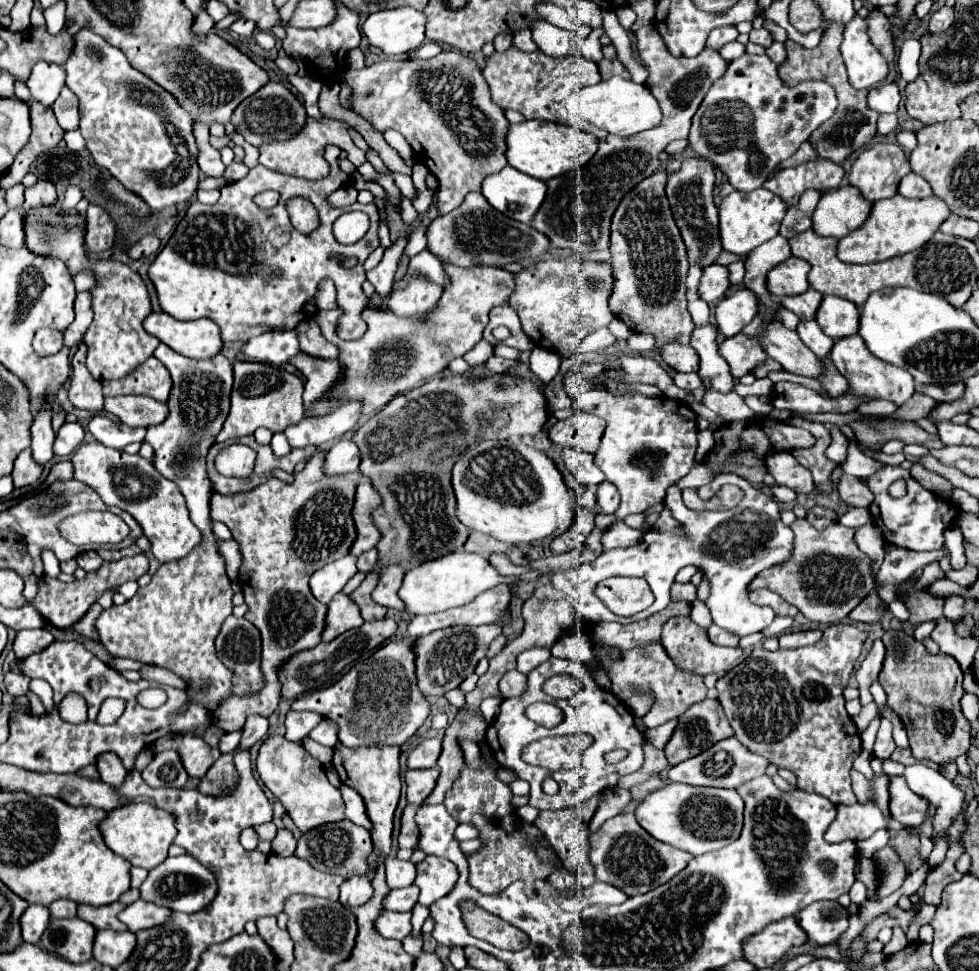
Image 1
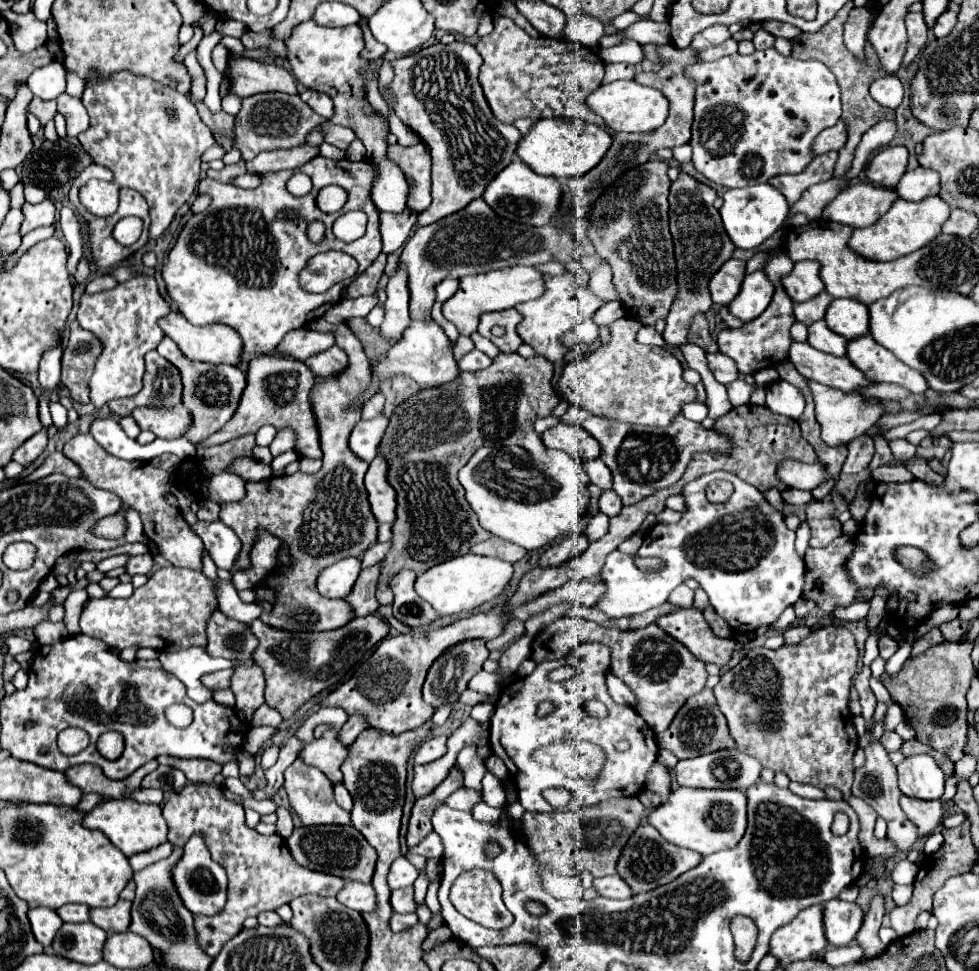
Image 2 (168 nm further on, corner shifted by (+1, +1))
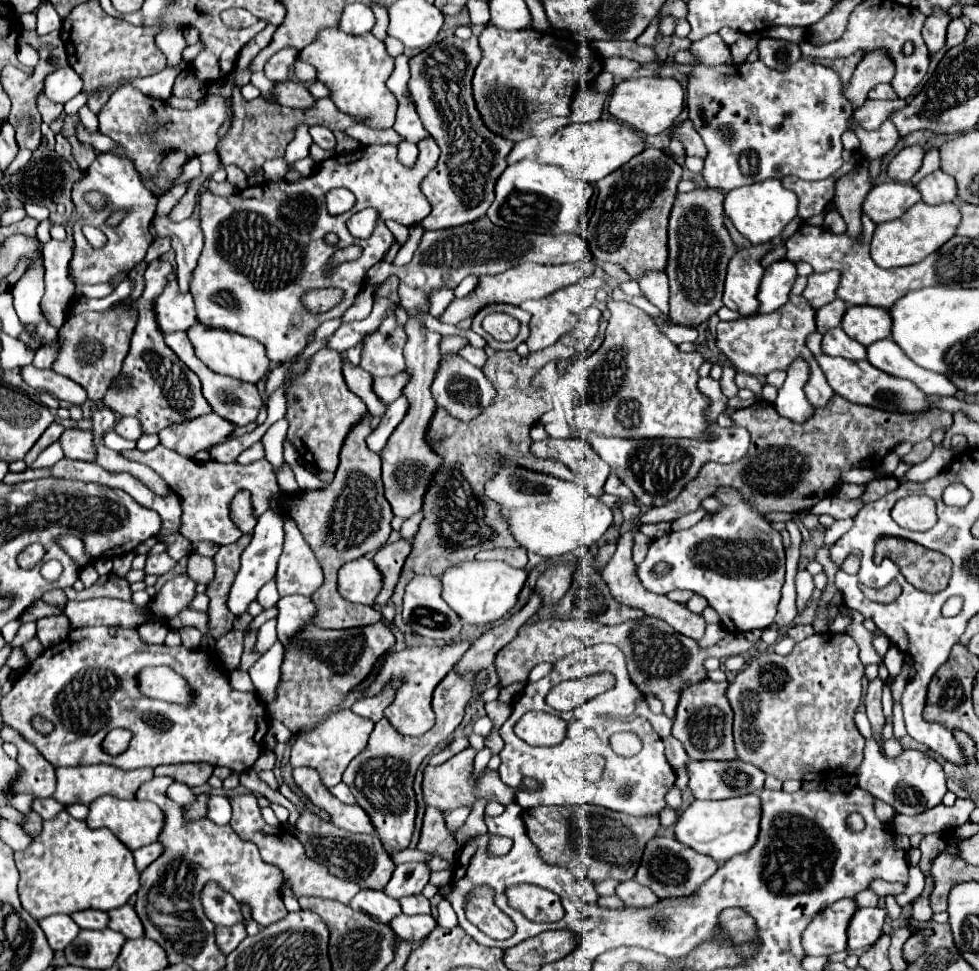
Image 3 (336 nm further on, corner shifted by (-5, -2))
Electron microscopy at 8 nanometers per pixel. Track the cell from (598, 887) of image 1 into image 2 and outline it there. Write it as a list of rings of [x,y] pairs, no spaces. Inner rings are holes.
[[[604,876],[594,880],[594,888],[598,890],[600,896],[604,898],[616,898],[616,900],[626,900],[632,896],[630,886],[620,878],[620,876]]]

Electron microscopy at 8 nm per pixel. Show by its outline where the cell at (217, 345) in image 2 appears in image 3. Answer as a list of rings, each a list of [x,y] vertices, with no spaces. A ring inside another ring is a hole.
[[[194,323],[192,327],[188,327],[186,335],[196,351],[196,357],[202,363],[206,363],[212,371],[218,371],[222,375],[230,375],[230,377],[236,377],[248,383],[256,383],[268,371],[266,349],[260,341],[254,341],[252,337],[244,337],[244,335],[222,331],[222,329],[210,329],[202,323]]]

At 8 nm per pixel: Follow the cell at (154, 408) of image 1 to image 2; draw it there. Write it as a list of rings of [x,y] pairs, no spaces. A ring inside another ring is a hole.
[[[184,406],[174,408],[140,408],[132,412],[132,418],[142,430],[154,432],[158,438],[174,440],[186,434],[192,426],[192,414]]]

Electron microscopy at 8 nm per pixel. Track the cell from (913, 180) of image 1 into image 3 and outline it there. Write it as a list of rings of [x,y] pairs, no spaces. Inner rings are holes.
[[[934,171],[934,173],[926,175],[916,185],[916,189],[920,191],[922,201],[928,203],[928,205],[956,201],[956,181],[942,171]]]

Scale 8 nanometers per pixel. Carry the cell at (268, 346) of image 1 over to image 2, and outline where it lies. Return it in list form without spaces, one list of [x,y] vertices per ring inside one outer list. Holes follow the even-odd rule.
[[[298,328],[282,340],[282,344],[276,348],[276,354],[288,354],[292,358],[306,360],[312,354],[320,354],[334,346],[334,334],[332,332],[316,332],[316,330],[304,330]]]

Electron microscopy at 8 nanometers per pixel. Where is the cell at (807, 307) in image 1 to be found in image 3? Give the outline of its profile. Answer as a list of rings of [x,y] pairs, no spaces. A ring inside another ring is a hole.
[[[834,299],[832,303],[820,307],[816,311],[816,331],[826,333],[826,329],[838,327],[842,321],[842,315],[846,311],[846,303],[842,299]]]

